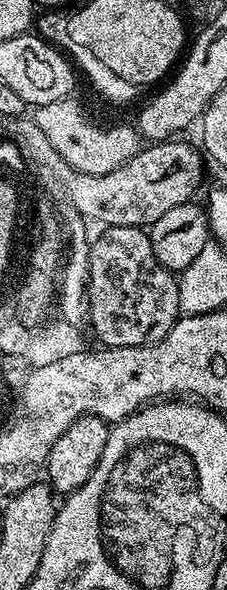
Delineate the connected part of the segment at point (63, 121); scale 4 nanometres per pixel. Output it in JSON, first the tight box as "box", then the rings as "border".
{"box":[31,95,143,175],"border":[[[70,95],[55,103],[43,103],[32,110],[31,120],[43,135],[47,135],[47,143],[63,155],[75,171],[87,175],[107,175],[107,171],[115,171],[127,159],[136,155],[142,148],[143,138],[132,124],[129,125],[100,125],[89,118],[89,113],[76,101],[76,96]]]}

